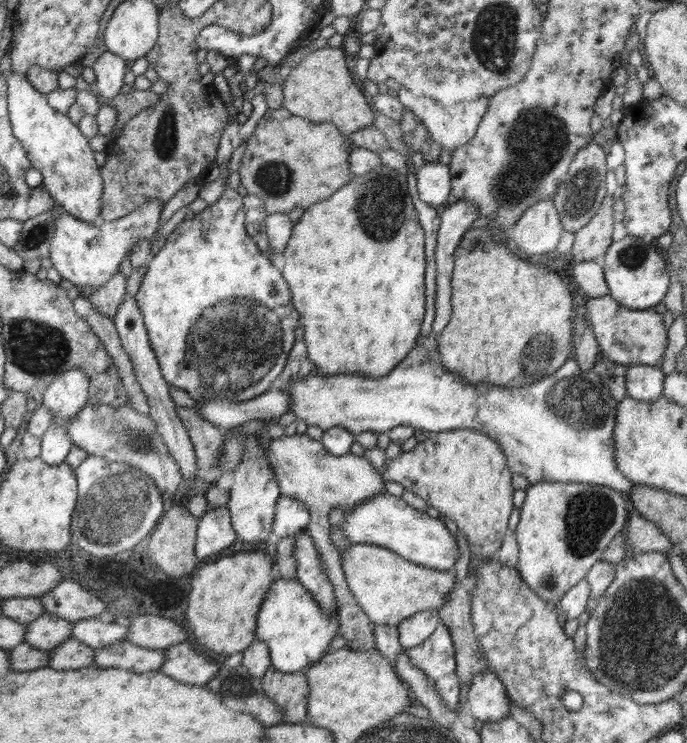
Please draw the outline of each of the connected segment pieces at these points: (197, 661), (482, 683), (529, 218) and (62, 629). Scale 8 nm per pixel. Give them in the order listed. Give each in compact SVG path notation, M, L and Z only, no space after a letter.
M180 642L164 649L165 661L160 672L186 684L206 686L216 678L222 665L208 660L192 649L189 642Z
M492 671L477 672L471 678L467 702L478 722L496 722L510 715L509 694Z
M550 199L536 201L529 206L512 227L510 238L516 242L524 256L539 260L540 256L556 250L563 226Z
M44 612L34 622L26 624L24 642L50 652L71 637L72 627L73 623Z

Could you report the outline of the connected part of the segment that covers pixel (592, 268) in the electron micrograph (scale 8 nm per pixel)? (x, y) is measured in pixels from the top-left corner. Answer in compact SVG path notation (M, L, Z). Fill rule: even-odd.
M594 260L574 263L572 272L580 293L590 298L609 294L601 261Z

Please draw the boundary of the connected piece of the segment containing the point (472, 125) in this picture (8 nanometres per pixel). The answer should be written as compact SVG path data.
M400 88L398 96L395 97L400 104L428 129L432 140L435 140L438 144L441 144L442 148L452 152L455 148L464 146L469 140L476 134L478 125L484 118L488 110L488 99L478 98L478 100L456 102L451 105L441 105L427 98L427 96L413 95L406 88Z

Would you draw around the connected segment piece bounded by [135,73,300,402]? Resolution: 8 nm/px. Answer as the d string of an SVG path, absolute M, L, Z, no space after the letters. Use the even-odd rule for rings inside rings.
M222 73L215 76L212 86L214 86L215 90L218 92L220 100L224 102L224 105L228 110L228 115L230 115L230 122L228 122L228 126L221 136L217 148L217 157L215 158L215 161L219 164L219 171L229 173L229 176L225 180L224 193L222 193L220 199L215 203L212 203L211 205L207 204L202 212L194 215L194 218L191 220L184 220L176 226L176 229L167 237L164 247L162 247L157 254L153 255L153 259L147 264L147 272L144 274L144 278L135 295L135 299L138 308L140 309L140 314L142 314L143 317L143 324L147 330L150 346L159 362L161 375L170 387L175 386L176 388L182 388L182 390L188 392L190 398L193 398L195 401L198 400L199 402L214 398L222 392L225 392L234 400L243 401L257 397L260 393L272 388L271 384L278 378L278 376L280 376L291 348L296 341L294 339L296 338L294 330L300 326L300 315L298 315L298 311L292 304L292 293L286 279L281 273L279 263L270 257L264 256L257 247L256 241L252 240L248 233L246 233L243 196L240 195L239 189L232 189L232 187L230 187L231 173L227 166L229 165L232 152L234 152L234 150L241 144L245 144L245 140L252 136L255 126L258 124L258 120L263 118L264 114L269 110L268 106L266 106L266 100L264 100L264 91L263 93L256 94L254 98L252 98L251 103L254 107L252 115L248 117L248 120L246 120L244 124L239 124L237 122L237 115L239 112L233 106L234 97L232 96L232 93L230 93L228 82L223 78Z

